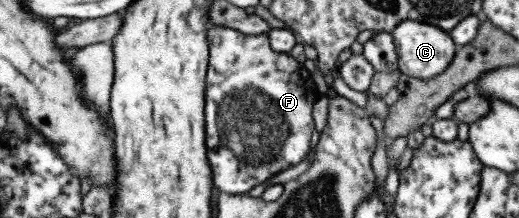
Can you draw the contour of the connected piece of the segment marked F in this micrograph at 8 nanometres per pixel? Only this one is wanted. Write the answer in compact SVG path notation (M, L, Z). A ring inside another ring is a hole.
M210 25L207 32L207 39L209 67L206 73L204 119L207 158L209 159L209 164L211 164L213 184L220 193L227 195L247 195L254 187L267 182L273 175L279 174L289 169L289 167L307 160L307 156L310 154L311 137L315 131L311 111L313 105L315 105L315 101L317 101L322 94L319 93L319 89L315 88L315 81L311 78L311 72L309 72L300 61L297 61L290 53L277 53L271 49L267 33L245 34L227 26Z

